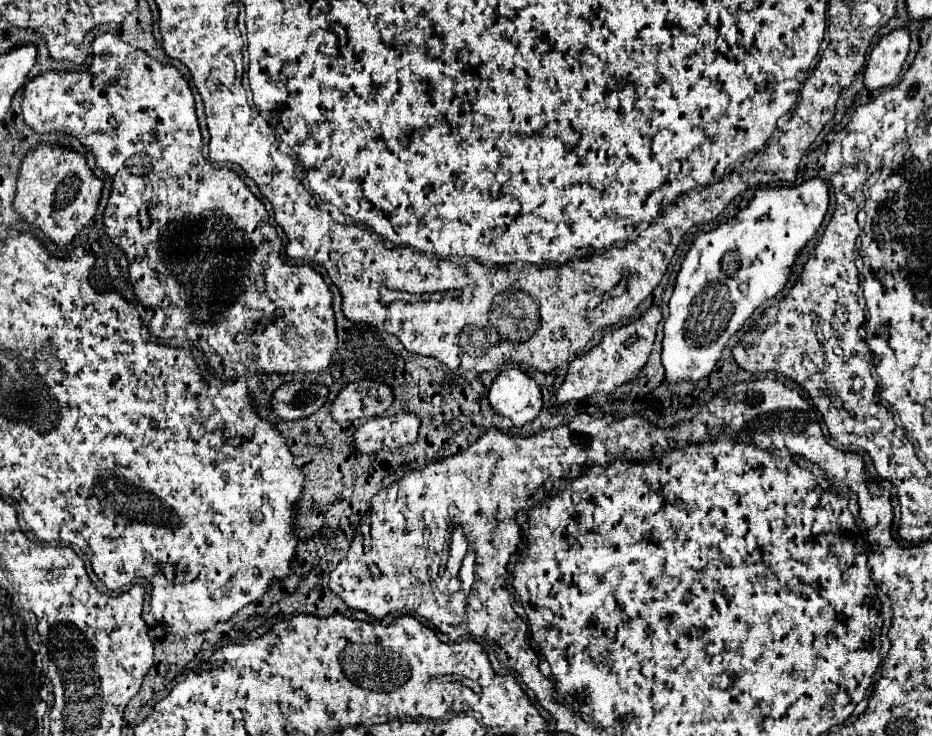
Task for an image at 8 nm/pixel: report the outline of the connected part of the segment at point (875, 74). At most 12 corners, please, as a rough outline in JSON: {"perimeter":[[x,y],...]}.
{"perimeter":[[896,29],[878,41],[864,67],[864,87],[898,79],[910,35]]}

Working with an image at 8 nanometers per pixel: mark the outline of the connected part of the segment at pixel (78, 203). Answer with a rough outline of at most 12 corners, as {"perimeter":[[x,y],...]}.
{"perimeter":[[38,145],[12,209],[66,249],[96,215],[86,157]]}

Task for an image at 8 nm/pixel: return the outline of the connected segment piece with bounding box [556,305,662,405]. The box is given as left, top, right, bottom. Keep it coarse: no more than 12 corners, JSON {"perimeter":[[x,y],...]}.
{"perimeter":[[660,307],[570,363],[558,403],[614,393],[648,363]]}

